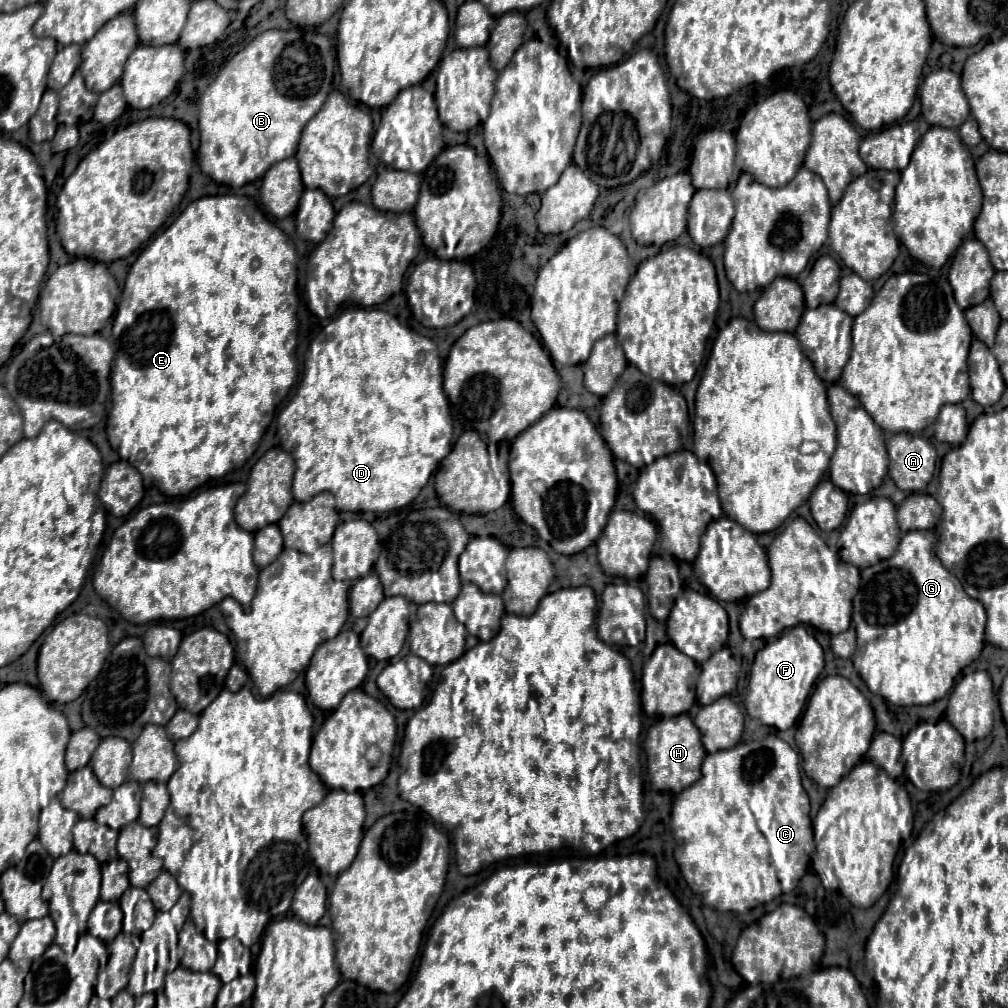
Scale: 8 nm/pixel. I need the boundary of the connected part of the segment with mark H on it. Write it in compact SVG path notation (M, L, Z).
M687 714L665 718L649 728L643 750L647 754L647 770L651 786L659 792L679 794L687 786L695 784L701 778L701 762L707 756L707 750L701 744L699 730Z

